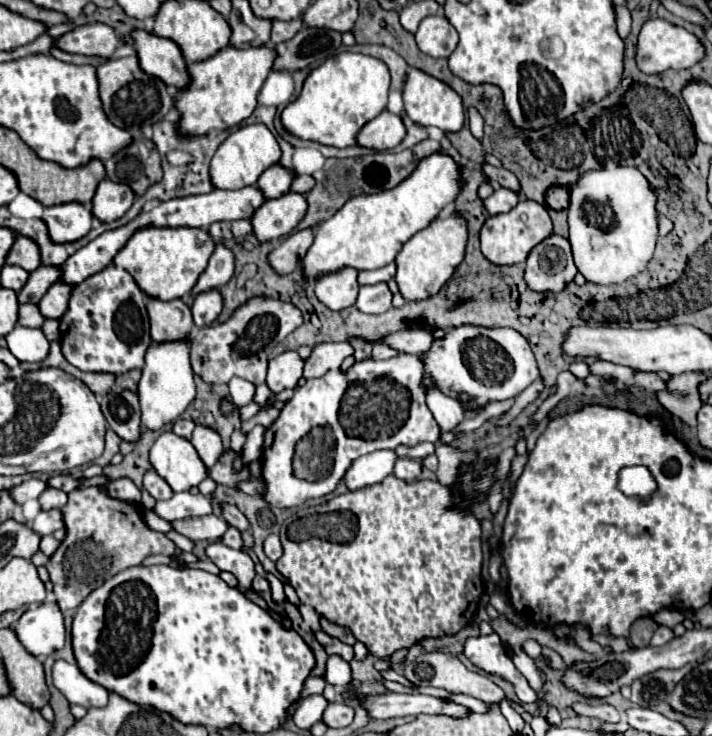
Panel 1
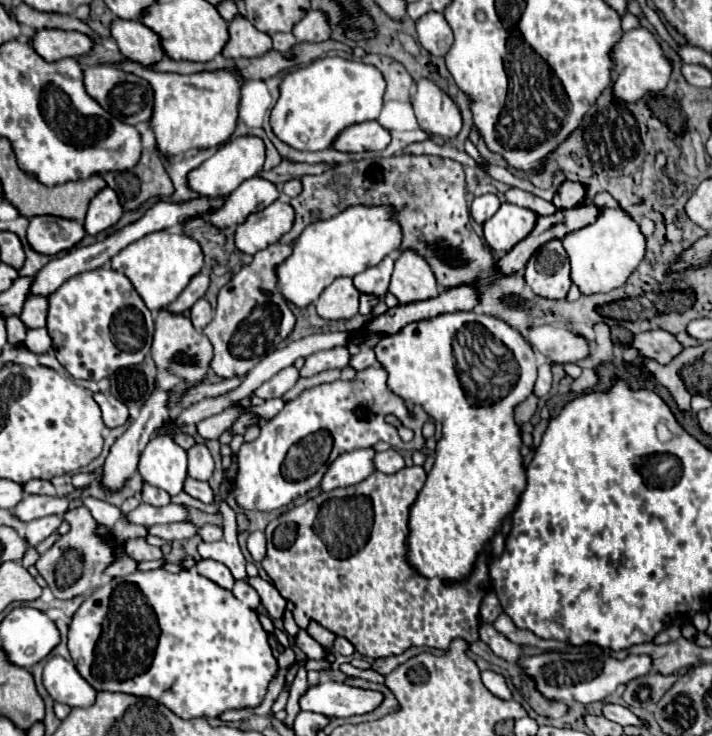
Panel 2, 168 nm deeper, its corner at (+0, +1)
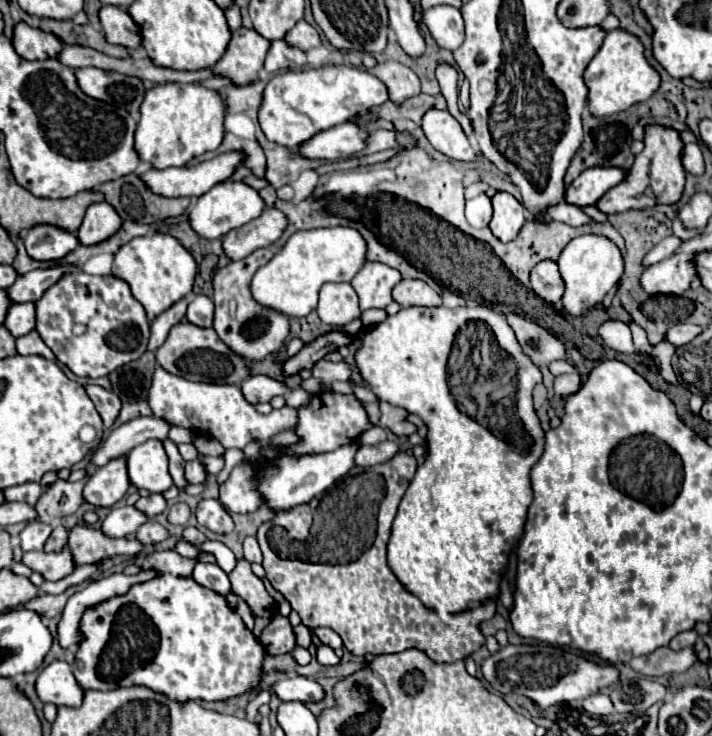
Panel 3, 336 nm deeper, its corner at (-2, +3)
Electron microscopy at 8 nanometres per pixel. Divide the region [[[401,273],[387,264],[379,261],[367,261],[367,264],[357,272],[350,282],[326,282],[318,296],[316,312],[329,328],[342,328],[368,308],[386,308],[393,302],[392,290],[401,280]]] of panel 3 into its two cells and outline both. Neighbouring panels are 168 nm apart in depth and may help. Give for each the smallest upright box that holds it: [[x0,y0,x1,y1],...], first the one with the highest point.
[[350,261,401,311],[316,282,362,328]]

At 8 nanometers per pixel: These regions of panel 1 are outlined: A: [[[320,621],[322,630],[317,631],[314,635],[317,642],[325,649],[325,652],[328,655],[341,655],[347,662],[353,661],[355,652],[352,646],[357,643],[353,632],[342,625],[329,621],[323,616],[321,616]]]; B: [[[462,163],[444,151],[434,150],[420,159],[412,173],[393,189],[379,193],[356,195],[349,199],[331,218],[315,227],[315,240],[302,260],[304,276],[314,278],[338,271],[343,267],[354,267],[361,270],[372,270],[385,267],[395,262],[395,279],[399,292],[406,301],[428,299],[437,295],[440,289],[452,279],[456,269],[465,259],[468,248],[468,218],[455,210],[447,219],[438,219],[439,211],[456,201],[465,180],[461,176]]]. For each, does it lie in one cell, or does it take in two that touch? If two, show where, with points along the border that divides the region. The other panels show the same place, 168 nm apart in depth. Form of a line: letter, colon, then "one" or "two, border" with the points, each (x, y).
A: two, border (321, 630), (337, 638), (352, 645)
B: two, border (436, 218), (426, 227), (416, 232), (401, 247), (394, 259), (395, 261)

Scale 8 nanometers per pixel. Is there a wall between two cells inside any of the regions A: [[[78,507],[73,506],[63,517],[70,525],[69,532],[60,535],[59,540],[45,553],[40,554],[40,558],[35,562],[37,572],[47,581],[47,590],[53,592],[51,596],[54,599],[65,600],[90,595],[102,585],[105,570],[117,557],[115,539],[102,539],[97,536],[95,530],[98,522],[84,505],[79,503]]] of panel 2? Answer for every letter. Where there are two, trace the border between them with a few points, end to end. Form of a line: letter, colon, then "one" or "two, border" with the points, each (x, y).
A: one

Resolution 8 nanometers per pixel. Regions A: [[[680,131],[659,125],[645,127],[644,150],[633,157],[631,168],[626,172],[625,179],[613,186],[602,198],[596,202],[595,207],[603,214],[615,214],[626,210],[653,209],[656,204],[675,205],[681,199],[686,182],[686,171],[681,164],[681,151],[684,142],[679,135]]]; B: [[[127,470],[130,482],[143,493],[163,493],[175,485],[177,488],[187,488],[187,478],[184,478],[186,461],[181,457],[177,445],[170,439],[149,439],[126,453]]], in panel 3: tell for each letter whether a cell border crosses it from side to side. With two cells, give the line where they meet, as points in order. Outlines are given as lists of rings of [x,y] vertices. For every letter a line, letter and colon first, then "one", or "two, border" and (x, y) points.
A: one
B: two, border (163, 441), (162, 444), (168, 461), (168, 472), (174, 484)

